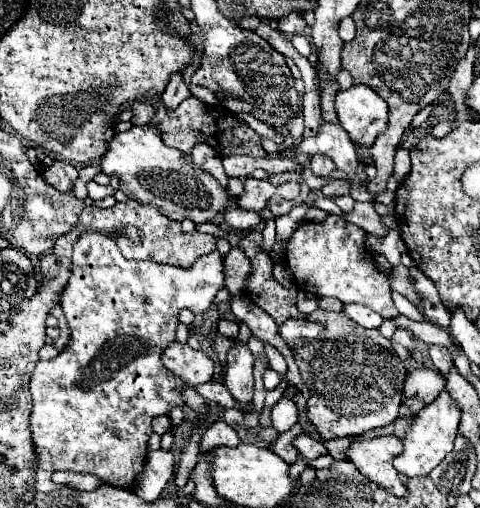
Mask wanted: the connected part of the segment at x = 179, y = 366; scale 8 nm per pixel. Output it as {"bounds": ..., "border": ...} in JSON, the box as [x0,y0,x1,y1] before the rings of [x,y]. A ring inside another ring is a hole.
{"bounds":[161,342,213,386],"border":[[[171,342],[169,348],[161,354],[163,364],[179,376],[189,386],[199,386],[211,380],[213,376],[213,362],[201,350],[193,350],[187,344]]]}

